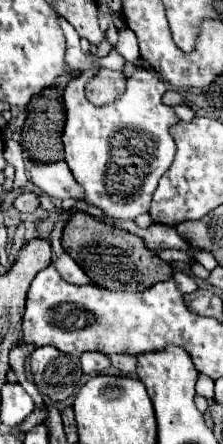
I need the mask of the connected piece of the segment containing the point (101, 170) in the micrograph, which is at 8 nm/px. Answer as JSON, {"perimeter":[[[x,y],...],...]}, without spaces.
{"perimeter":[[[151,68],[137,70],[127,80],[125,94],[111,106],[97,108],[85,98],[85,72],[65,86],[65,162],[85,190],[85,202],[101,208],[111,218],[135,220],[139,214],[149,212],[159,178],[173,164],[177,146],[169,128],[179,118],[171,106],[161,102],[165,90],[167,84]]]}

